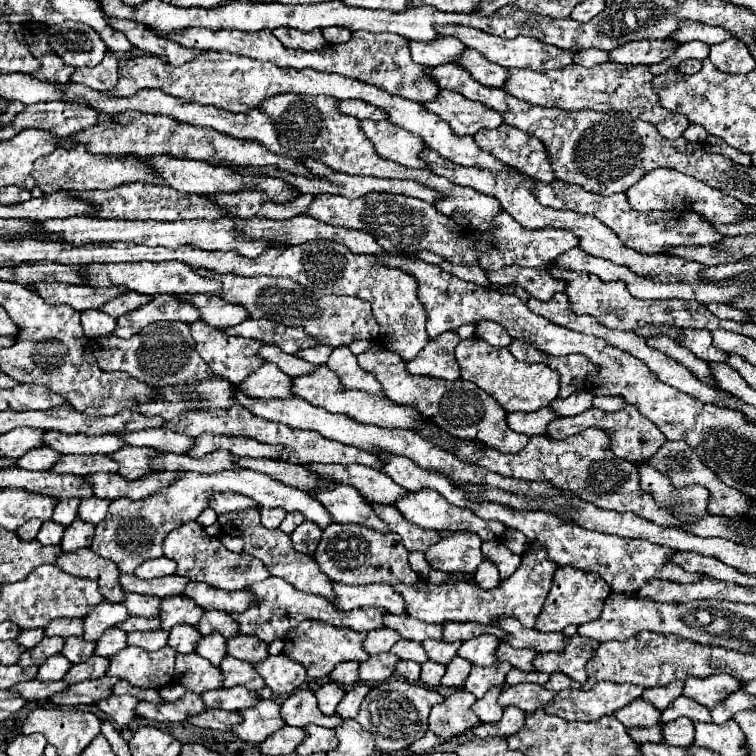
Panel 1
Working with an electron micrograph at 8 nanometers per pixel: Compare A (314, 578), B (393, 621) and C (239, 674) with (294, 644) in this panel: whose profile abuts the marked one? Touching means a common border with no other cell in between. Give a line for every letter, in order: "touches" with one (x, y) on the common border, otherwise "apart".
A: apart
B: apart
C: apart

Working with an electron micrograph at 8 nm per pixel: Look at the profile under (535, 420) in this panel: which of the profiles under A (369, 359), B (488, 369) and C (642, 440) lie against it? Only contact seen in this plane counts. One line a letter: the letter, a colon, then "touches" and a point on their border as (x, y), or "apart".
A: touches (514, 430)
B: touches (529, 411)
C: touches (550, 424)

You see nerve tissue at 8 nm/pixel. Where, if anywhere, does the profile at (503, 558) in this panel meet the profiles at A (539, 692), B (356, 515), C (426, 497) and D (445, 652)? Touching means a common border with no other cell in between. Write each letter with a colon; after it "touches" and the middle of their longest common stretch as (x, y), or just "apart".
A: apart
B: apart
C: touches (491, 541)
D: apart

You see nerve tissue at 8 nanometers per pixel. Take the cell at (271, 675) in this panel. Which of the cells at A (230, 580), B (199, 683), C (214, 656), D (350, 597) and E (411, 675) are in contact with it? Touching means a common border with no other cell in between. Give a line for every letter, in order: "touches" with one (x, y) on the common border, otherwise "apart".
A: apart
B: apart
C: apart
D: apart
E: apart

